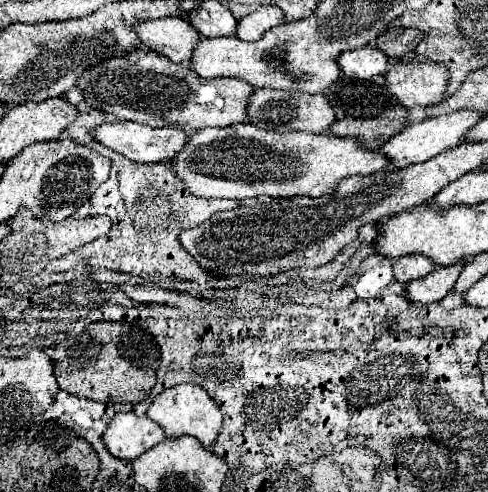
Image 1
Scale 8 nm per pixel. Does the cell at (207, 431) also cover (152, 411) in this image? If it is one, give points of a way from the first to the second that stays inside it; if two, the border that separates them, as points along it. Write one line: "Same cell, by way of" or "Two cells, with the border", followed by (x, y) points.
Same cell, by way of (186, 424)

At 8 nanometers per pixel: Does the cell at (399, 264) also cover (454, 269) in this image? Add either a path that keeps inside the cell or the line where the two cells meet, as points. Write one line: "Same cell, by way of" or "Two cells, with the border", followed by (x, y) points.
Two cells, with the border (405, 285), (406, 283), (416, 280), (417, 278), (427, 277), (427, 274), (432, 273), (434, 269), (437, 268)

